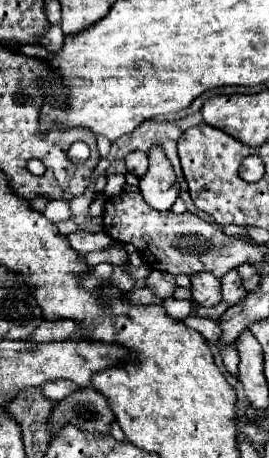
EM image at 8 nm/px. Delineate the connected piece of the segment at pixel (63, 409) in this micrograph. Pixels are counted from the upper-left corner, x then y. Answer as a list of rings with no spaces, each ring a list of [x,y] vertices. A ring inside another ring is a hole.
[[[77,388],[67,398],[53,404],[47,416],[49,436],[55,438],[67,424],[77,426],[83,432],[99,432],[111,434],[111,426],[115,422],[115,414],[107,398],[95,388]]]

